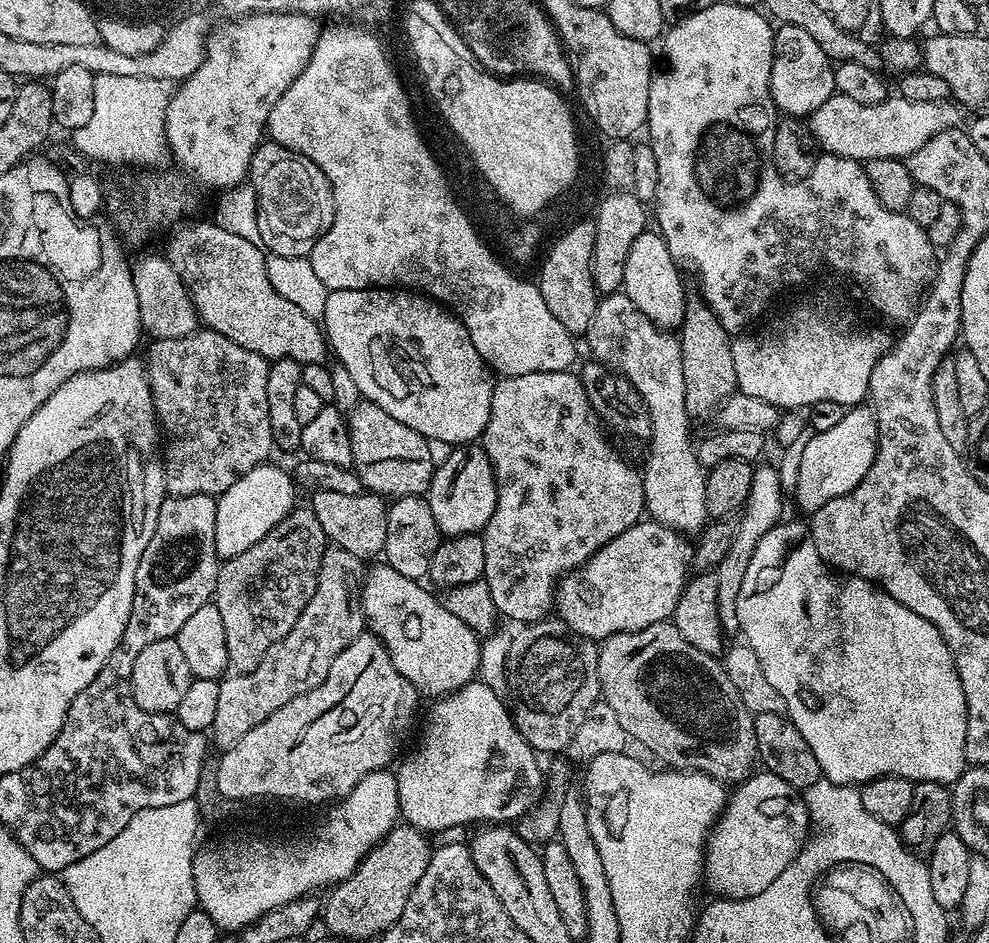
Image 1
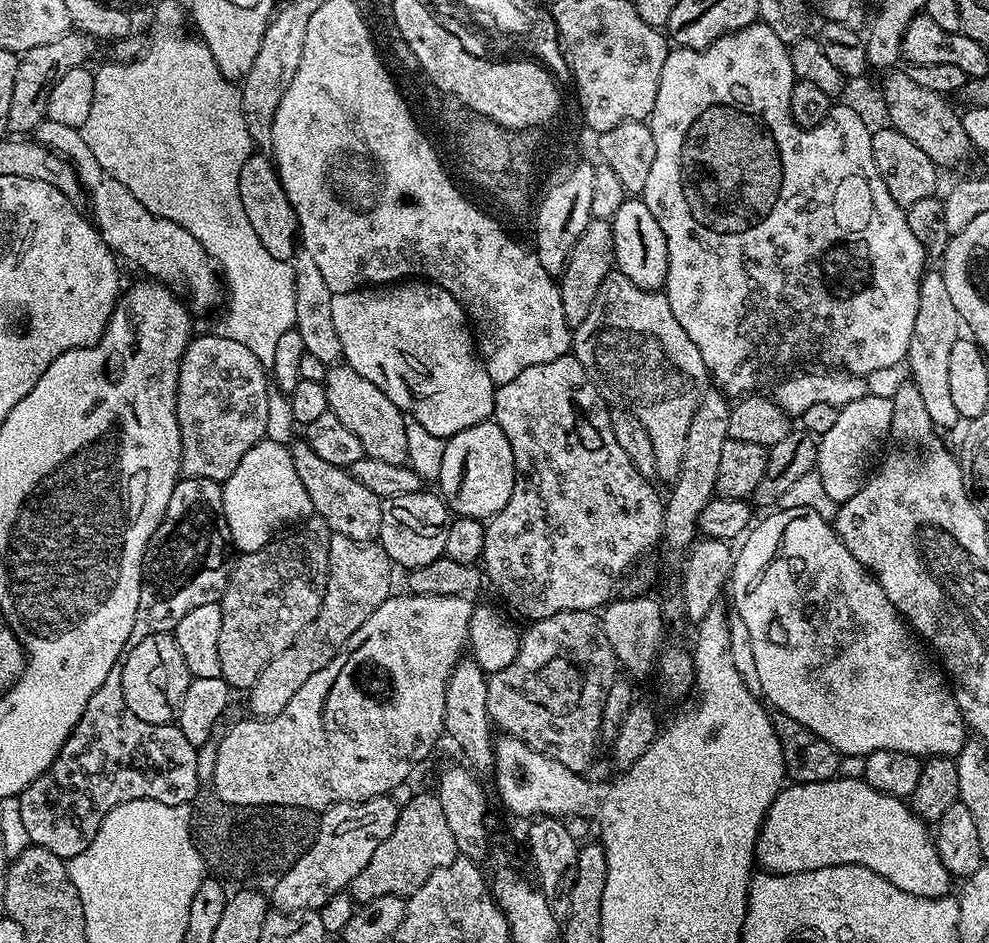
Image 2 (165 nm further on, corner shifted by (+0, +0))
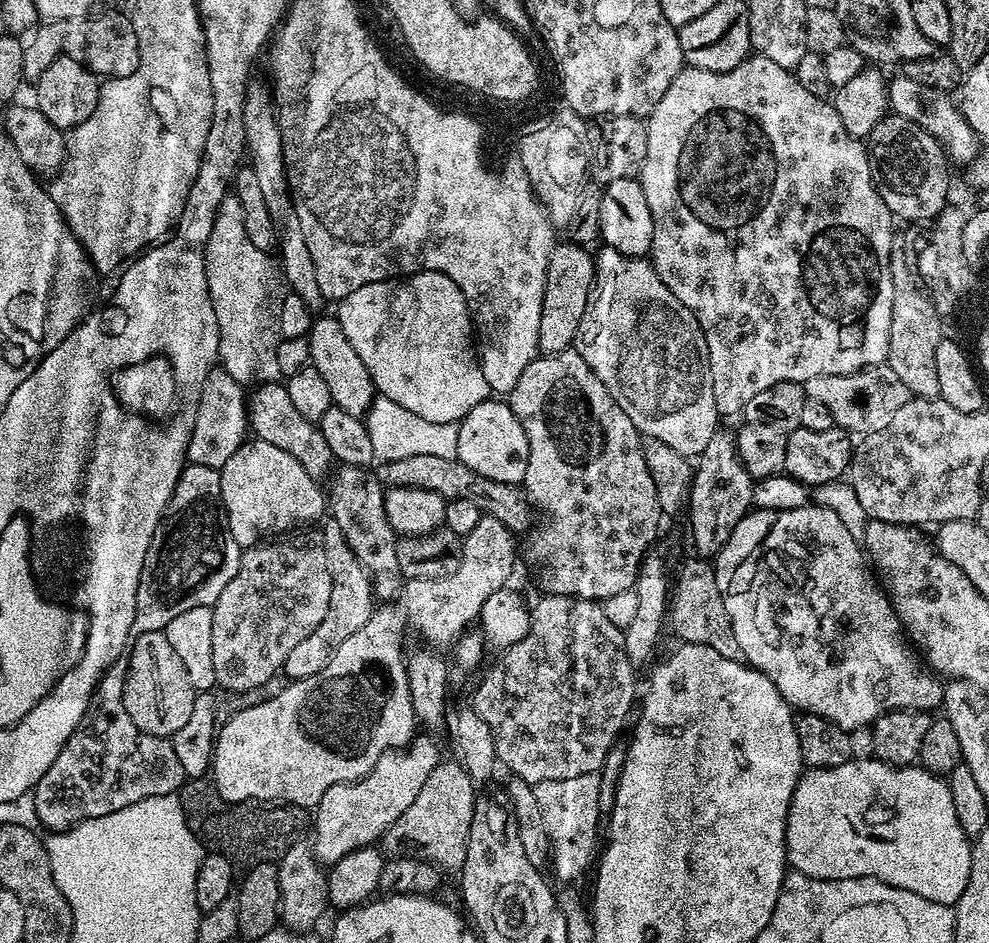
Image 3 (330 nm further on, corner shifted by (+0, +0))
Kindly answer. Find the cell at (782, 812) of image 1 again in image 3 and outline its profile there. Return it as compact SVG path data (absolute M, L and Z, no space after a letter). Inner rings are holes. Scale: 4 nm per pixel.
M871 758L868 760L847 760L842 766L834 766L833 768L810 768L807 769L801 775L800 780L796 784L794 794L790 798L790 810L788 811L788 817L786 818L786 842L784 843L784 849L786 850L786 858L788 859L788 867L793 872L801 872L806 874L810 878L818 878L819 880L845 880L846 878L870 878L871 880L877 880L883 884L889 884L895 888L901 888L902 890L910 890L910 894L918 894L922 898L926 898L930 902L938 902L939 904L950 904L955 906L958 902L958 898L962 898L962 890L966 890L966 886L970 882L970 858L972 857L972 840L962 830L962 822L958 822L958 810L954 810L954 794L950 792L950 786L947 779L942 776L936 775L934 772L928 771L926 768L919 766L909 766L906 768L898 768L893 765L887 764L885 760L878 760Z

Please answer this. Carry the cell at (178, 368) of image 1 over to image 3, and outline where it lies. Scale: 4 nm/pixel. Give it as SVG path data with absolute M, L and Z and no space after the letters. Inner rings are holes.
M222 367L213 368L206 378L206 386L202 386L202 398L198 398L198 414L194 418L194 430L190 434L187 463L224 468L226 462L230 462L234 450L246 443L249 432L245 385L232 378Z

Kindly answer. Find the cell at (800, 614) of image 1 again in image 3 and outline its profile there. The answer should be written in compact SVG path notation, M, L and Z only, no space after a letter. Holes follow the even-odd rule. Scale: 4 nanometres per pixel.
M812 502L806 508L785 512L749 511L748 515L743 516L738 522L738 526L734 526L734 534L730 534L726 546L720 551L719 556L715 557L714 567L718 590L722 594L722 602L726 602L726 614L730 614L730 622L734 626L734 638L738 638L741 657L760 673L766 674L766 678L770 678L774 686L778 686L785 705L800 712L821 716L834 722L838 727L849 730L867 728L887 712L897 712L906 708L913 712L931 713L932 708L939 709L943 705L945 685L929 671L925 661L914 651L904 628L900 625L900 619L892 608L887 592L878 583L870 567L870 561L861 541L842 526L841 519L833 510L821 508L817 503Z

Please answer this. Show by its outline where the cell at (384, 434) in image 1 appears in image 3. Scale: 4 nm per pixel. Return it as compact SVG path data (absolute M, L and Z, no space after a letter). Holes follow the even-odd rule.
M328 314L322 317L319 315L313 319L312 329L308 331L306 339L310 346L310 367L318 370L318 374L322 374L326 386L330 389L333 405L346 410L346 414L354 414L361 418L367 417L370 406L378 393L370 378L370 370L366 370L354 346L350 346L346 334L342 334L342 326L336 321L335 315Z

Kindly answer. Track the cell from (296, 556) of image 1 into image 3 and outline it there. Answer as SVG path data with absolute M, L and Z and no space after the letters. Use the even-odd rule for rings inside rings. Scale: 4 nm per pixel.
M300 530L295 534L285 535L283 538L272 538L267 542L261 542L255 548L243 549L240 553L238 574L234 574L230 582L226 582L226 590L222 590L222 594L218 594L216 603L211 605L214 614L214 678L221 689L224 687L228 692L252 692L255 688L262 687L267 680L274 679L276 672L278 676L283 669L290 650L294 650L294 646L298 646L298 642L302 642L302 638L307 638L322 623L322 618L326 618L326 609L330 607L330 566L326 566L323 535L319 531L308 531L312 530Z

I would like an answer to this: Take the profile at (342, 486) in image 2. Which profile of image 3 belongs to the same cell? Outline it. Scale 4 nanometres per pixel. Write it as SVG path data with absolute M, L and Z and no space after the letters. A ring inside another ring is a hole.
M283 383L262 384L253 392L256 393L248 396L248 426L254 433L255 439L270 442L270 446L278 446L278 450L286 450L286 454L290 454L290 458L294 458L294 462L298 462L302 470L310 474L310 478L314 478L317 482L323 481L323 476L325 475L325 479L329 475L328 464L331 465L333 459L330 446L326 446L326 438L322 438L319 427L313 421L302 418L301 412L294 407L294 401Z

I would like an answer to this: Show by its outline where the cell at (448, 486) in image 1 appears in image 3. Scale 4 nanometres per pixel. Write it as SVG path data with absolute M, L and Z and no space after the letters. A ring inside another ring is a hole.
M500 398L483 400L459 421L458 427L460 433L457 460L470 466L474 474L482 474L482 478L517 486L523 485L530 458L530 446L526 442L526 430L522 430L522 422L518 422L514 410L507 402Z

